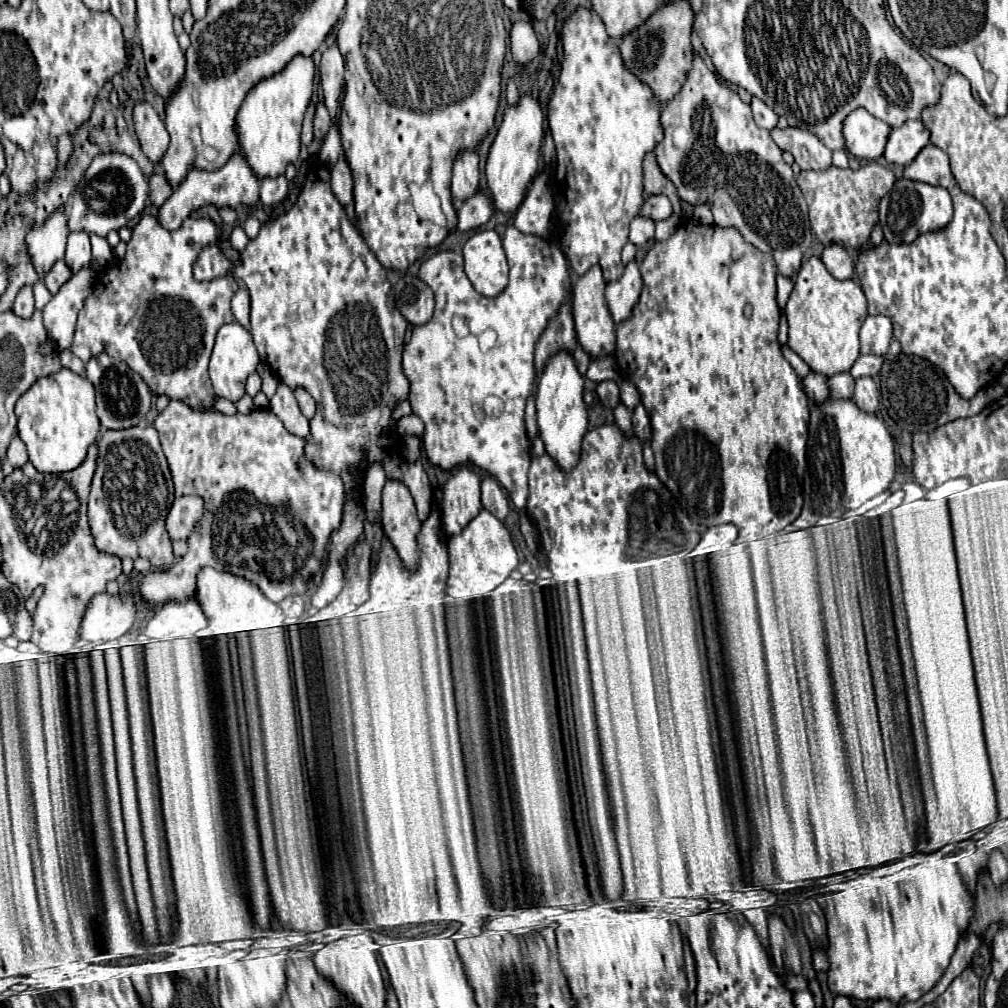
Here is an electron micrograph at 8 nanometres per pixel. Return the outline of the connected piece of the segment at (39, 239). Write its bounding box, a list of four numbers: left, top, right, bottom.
[25,208,66,276]

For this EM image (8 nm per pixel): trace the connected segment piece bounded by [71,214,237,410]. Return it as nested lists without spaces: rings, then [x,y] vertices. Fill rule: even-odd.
[[[143,216],[133,228],[133,236],[127,242],[127,254],[121,266],[113,266],[105,272],[105,284],[97,282],[85,306],[79,312],[75,338],[71,352],[87,362],[91,356],[101,352],[125,362],[133,372],[137,372],[149,386],[153,394],[165,394],[171,400],[183,400],[193,410],[209,410],[215,398],[211,386],[207,364],[213,350],[215,334],[223,324],[233,322],[231,298],[237,292],[237,282],[233,276],[217,278],[211,282],[193,280],[193,262],[197,260],[203,246],[213,244],[221,238],[221,228],[211,218],[187,218],[177,230],[165,230],[155,216]],[[151,312],[151,340],[141,338],[145,322]]]

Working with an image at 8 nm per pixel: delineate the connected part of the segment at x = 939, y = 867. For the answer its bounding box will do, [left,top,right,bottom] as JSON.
[827,850,973,1004]

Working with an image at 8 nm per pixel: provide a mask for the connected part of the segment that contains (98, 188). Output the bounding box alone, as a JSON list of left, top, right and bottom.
[69,152,149,236]

